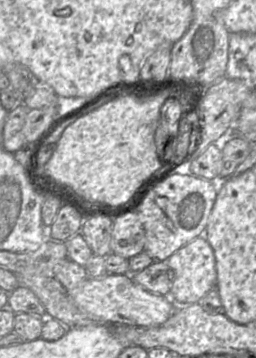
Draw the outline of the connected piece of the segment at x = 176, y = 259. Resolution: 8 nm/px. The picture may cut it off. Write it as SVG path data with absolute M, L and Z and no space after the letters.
M204 236L194 238L167 258L166 262L173 272L170 298L178 306L198 303L211 289L216 288L215 256Z

